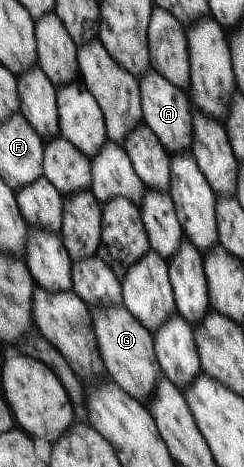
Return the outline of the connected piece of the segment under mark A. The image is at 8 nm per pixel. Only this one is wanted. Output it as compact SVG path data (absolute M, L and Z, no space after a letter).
M153 66L142 75L140 80L144 122L154 131L169 153L184 153L190 150L193 154L194 116L191 113L191 102L184 90L172 84Z

